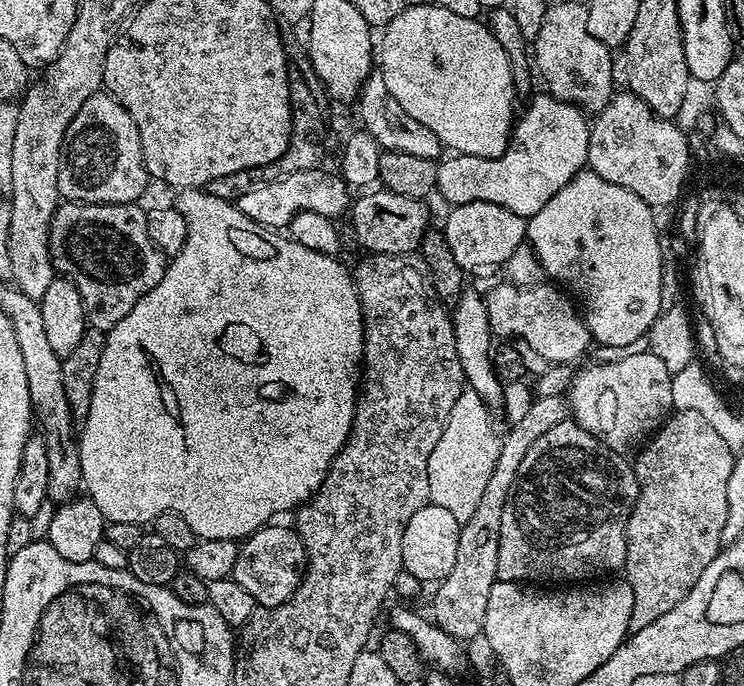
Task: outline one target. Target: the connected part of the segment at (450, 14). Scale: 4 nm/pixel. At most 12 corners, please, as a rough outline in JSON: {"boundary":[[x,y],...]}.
{"boundary":[[409,3],[383,29],[388,93],[445,149],[494,158],[514,127],[487,23]]}

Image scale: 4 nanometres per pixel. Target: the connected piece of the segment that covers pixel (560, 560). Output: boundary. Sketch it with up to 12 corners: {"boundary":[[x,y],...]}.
{"boundary":[[571,418],[526,451],[497,580],[623,569],[627,455]]}

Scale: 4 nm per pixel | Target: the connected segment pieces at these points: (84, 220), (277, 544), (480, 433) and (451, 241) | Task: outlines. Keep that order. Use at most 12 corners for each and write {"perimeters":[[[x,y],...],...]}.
{"perimeters":[[[61,203],[52,267],[105,334],[166,257],[139,203]],[[295,527],[244,537],[231,579],[262,608],[290,598],[306,557]],[[465,387],[428,463],[428,499],[478,500],[498,462],[489,405]],[[494,202],[453,205],[442,225],[472,277],[501,269],[527,219]]]}

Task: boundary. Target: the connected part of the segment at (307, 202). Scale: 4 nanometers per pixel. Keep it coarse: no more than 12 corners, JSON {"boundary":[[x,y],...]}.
{"boundary":[[323,167],[254,184],[234,201],[263,228],[306,210],[333,218],[354,199]]}

